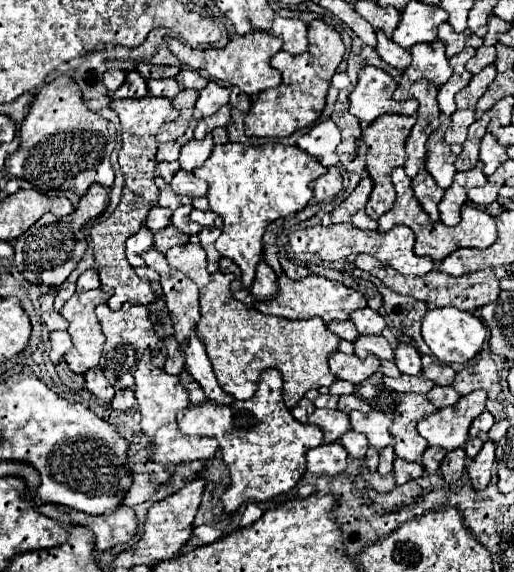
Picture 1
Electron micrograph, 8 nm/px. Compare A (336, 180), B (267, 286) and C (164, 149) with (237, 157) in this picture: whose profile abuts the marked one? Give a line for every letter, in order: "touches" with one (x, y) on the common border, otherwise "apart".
A: touches (313, 182)
B: touches (255, 272)
C: apart

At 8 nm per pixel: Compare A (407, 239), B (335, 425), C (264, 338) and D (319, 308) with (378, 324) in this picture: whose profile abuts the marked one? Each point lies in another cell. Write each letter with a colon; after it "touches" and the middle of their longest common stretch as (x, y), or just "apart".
A: apart
B: apart
C: apart
D: touches (356, 310)

